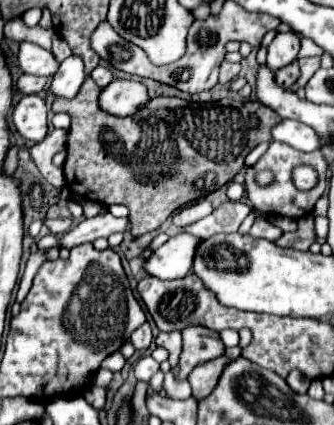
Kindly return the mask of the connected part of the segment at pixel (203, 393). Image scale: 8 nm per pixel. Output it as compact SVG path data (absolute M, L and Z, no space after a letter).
M223 355L223 357L215 359L215 361L201 363L199 367L195 367L191 371L191 375L187 379L191 383L195 399L203 399L203 397L207 397L215 389L217 381L219 381L219 375L221 375L221 371L223 371L223 367L225 367L227 361L229 359Z

